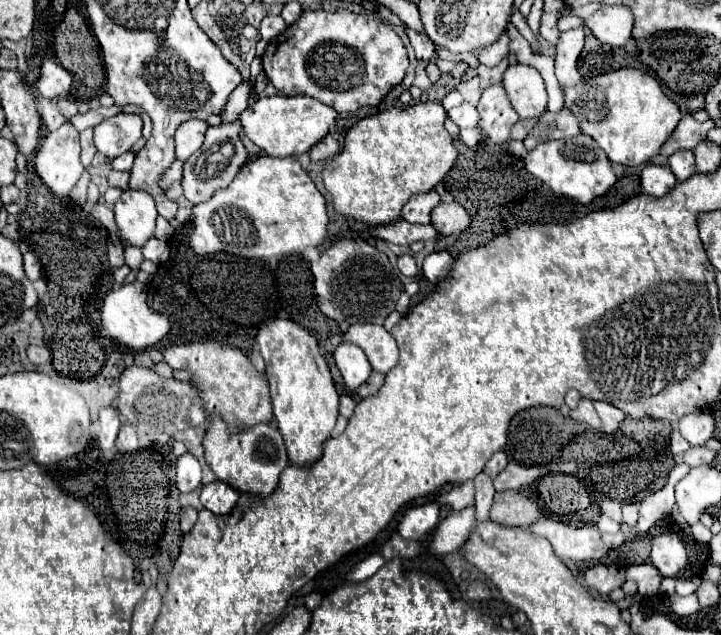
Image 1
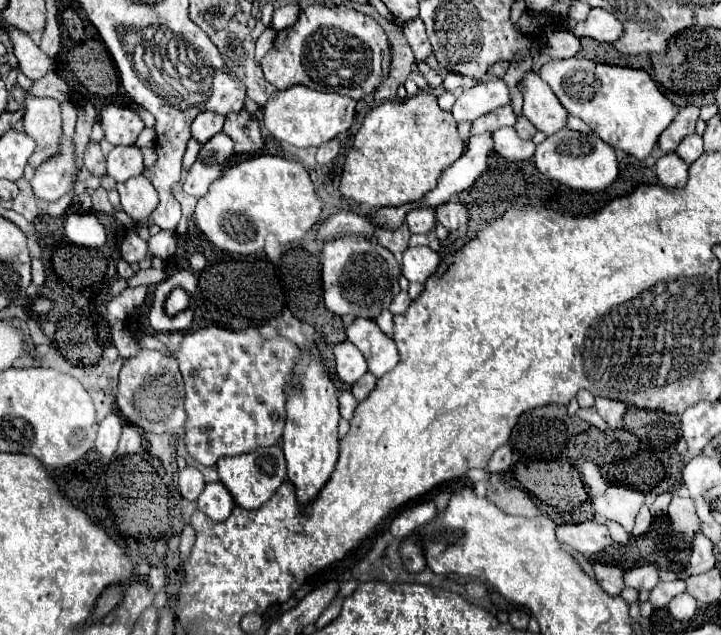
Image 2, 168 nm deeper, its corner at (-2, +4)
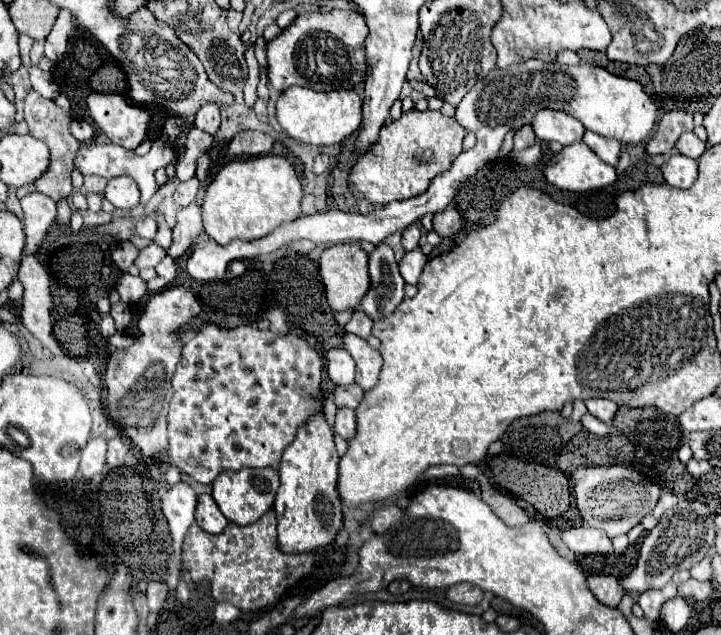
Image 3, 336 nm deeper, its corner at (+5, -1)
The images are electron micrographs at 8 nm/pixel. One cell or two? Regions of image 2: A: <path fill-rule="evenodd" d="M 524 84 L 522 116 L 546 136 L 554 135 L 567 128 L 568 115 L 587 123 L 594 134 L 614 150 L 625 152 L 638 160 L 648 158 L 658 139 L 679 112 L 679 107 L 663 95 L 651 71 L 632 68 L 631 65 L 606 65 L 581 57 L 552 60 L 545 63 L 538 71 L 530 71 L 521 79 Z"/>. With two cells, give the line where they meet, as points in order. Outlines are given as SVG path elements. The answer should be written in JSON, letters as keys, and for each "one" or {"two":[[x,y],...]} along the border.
{"A":{"two":[[536,71],[536,74],[550,88],[568,114]]}}

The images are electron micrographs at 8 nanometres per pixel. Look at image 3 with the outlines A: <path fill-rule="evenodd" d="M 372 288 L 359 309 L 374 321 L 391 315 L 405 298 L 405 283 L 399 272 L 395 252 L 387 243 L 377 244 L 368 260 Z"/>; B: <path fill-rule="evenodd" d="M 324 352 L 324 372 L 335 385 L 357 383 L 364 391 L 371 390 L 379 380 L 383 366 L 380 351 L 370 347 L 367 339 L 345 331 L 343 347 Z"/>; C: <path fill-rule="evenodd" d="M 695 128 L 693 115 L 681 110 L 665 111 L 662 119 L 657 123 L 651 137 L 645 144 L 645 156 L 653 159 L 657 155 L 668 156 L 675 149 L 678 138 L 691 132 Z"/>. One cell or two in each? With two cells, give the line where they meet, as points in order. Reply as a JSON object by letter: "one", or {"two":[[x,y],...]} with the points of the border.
{"A":"one","B":{"two":[[343,346],[353,359],[355,382]]},"C":"one"}

